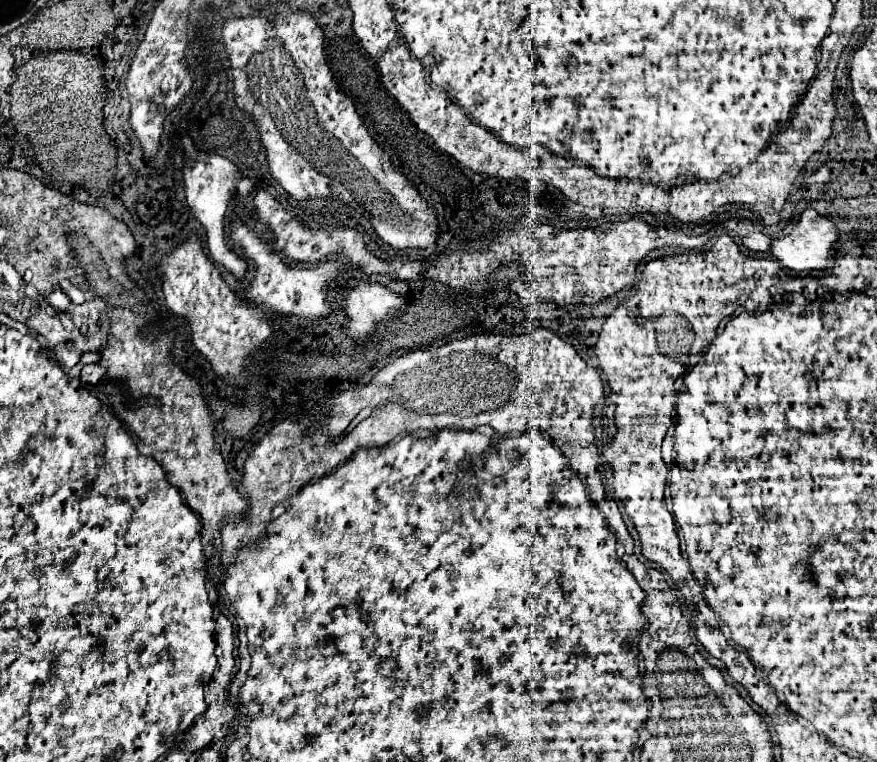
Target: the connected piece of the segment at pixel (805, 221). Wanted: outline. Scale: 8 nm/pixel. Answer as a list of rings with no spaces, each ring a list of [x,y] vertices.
[[[806,209],[802,219],[796,221],[792,233],[782,237],[782,257],[776,259],[780,259],[784,267],[798,273],[826,269],[826,259],[836,239],[836,227],[828,221],[828,217]]]

